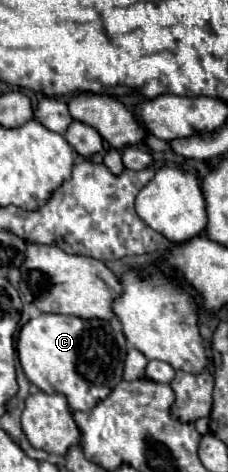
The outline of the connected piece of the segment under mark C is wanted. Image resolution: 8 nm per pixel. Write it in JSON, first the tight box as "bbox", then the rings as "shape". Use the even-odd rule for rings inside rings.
{"bbox":[17,314,127,412],"shape":[[[39,314],[21,328],[17,338],[17,356],[27,380],[47,394],[65,394],[73,412],[91,410],[99,398],[107,398],[111,392],[109,382],[123,380],[125,354],[127,340],[117,320],[83,320],[63,314]]]}

